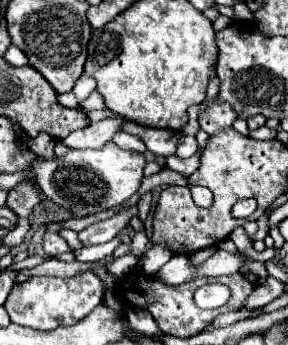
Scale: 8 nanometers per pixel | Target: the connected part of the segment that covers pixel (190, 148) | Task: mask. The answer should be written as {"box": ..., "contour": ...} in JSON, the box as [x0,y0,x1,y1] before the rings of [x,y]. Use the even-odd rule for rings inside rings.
{"box":[177,137,199,159],"contour":[[[181,137],[179,139],[179,145],[177,145],[177,157],[187,159],[187,157],[195,155],[197,149],[199,149],[199,145],[197,145],[195,137]]]}

